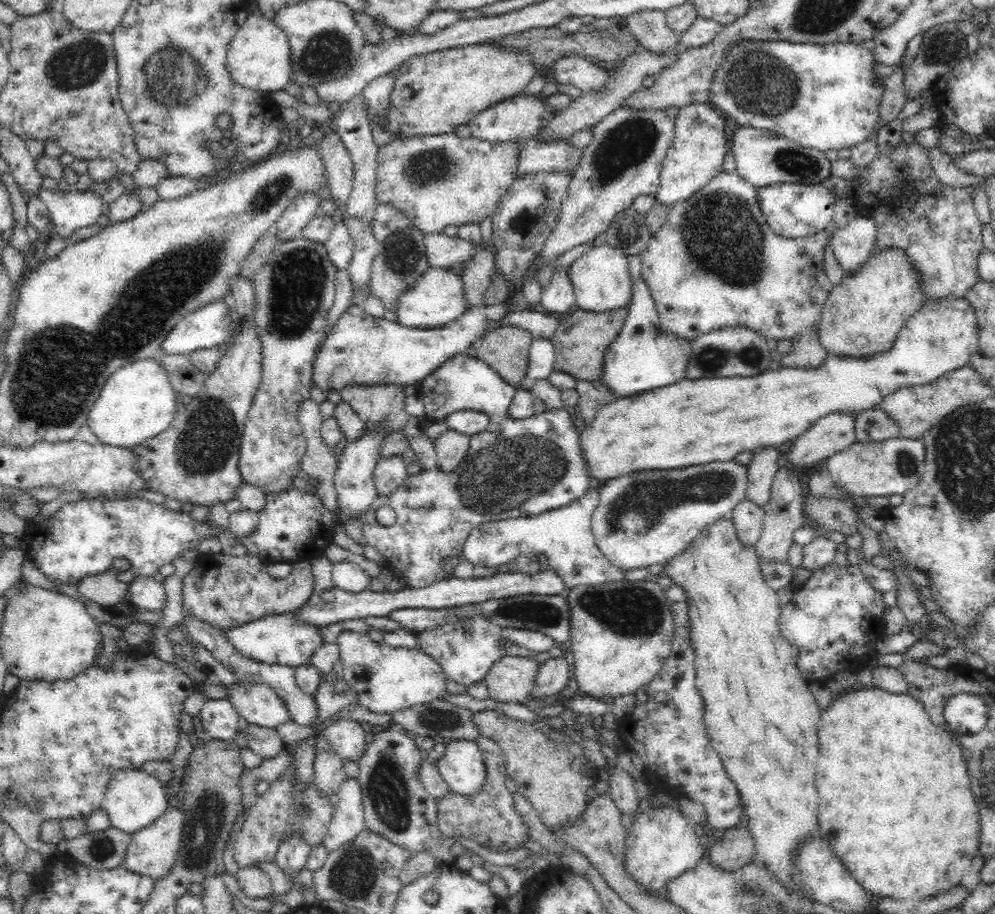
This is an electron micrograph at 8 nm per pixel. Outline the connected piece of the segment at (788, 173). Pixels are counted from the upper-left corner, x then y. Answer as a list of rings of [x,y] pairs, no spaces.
[[[741,126],[732,140],[732,154],[738,175],[757,189],[779,183],[821,184],[832,179],[830,160],[824,151],[804,147],[785,136],[760,128]]]

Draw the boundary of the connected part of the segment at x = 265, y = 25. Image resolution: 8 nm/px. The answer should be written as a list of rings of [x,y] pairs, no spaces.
[[[258,9],[242,23],[232,42],[228,44],[226,67],[232,81],[244,89],[269,94],[286,89],[292,80],[292,53],[288,37]]]

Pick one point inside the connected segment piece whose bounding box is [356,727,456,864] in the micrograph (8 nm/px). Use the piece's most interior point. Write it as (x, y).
(396, 805)

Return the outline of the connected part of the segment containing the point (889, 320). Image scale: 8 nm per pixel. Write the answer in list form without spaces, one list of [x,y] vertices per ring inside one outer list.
[[[903,250],[874,252],[862,268],[844,274],[830,291],[818,325],[820,342],[834,356],[872,358],[892,348],[900,329],[925,301],[919,276]]]

